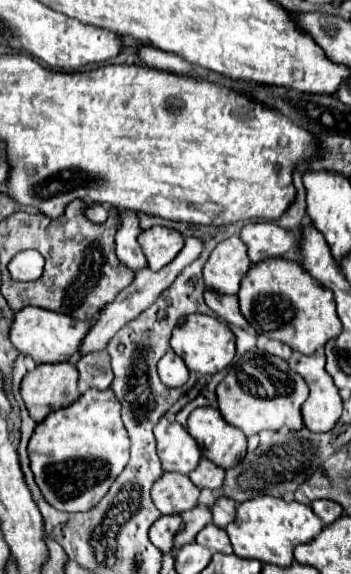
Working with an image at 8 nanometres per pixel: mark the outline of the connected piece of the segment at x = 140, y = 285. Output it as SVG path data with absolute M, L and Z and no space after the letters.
M190 237L190 239L186 239L186 245L184 245L182 253L178 253L178 257L174 259L174 265L166 265L166 269L160 269L160 271L156 271L156 273L150 271L150 269L138 271L136 277L134 277L134 281L132 281L132 285L126 287L122 293L118 293L118 297L116 297L110 305L106 305L106 307L100 311L96 323L90 327L90 331L88 331L86 337L82 339L82 345L80 345L78 353L76 353L70 361L74 363L74 361L78 361L80 357L84 357L84 355L88 355L88 353L92 353L92 351L102 351L102 349L106 349L106 347L108 347L108 341L116 335L116 331L118 331L126 321L138 317L146 307L150 307L150 305L156 301L156 297L158 297L164 289L168 289L168 287L174 283L174 279L178 277L178 273L180 273L186 265L190 265L190 263L200 255L200 251L202 251L202 241Z

